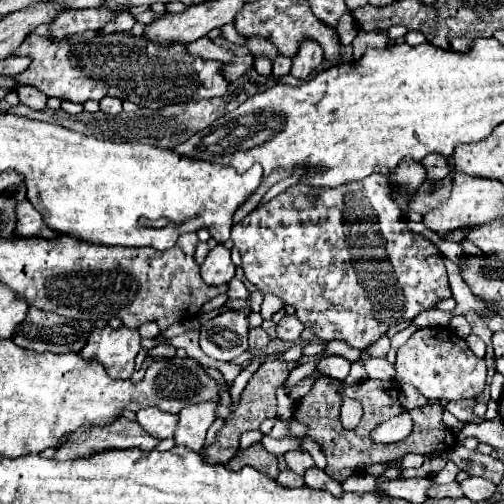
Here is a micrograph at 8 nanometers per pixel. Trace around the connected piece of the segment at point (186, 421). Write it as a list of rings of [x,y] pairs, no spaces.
[[[213,401],[195,403],[183,407],[179,413],[179,425],[175,431],[175,445],[185,445],[191,451],[201,451],[205,433],[217,419],[217,405]]]

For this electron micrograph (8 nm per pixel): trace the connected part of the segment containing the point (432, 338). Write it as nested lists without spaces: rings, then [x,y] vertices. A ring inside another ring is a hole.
[[[431,327],[431,329],[417,329],[409,341],[397,351],[395,363],[397,379],[401,383],[415,385],[423,397],[429,401],[459,401],[477,397],[487,383],[487,363],[485,359],[477,357],[467,341],[455,335],[449,327]]]

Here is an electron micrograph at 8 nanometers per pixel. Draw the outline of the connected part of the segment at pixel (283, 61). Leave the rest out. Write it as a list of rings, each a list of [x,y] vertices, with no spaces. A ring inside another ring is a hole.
[[[277,55],[273,59],[273,75],[283,77],[283,75],[289,75],[289,71],[291,71],[291,59],[285,55]]]

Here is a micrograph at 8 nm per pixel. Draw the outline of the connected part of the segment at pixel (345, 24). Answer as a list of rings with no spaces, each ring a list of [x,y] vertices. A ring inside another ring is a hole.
[[[343,15],[343,21],[339,21],[339,25],[337,25],[337,34],[342,45],[352,44],[357,35],[357,29],[355,29],[355,21],[351,15]]]

